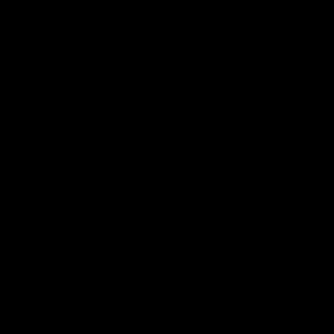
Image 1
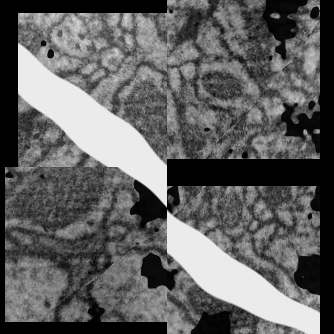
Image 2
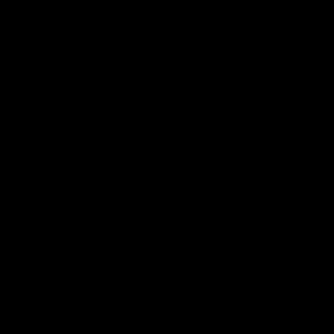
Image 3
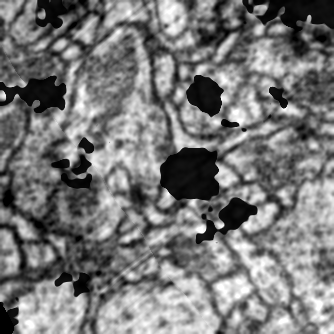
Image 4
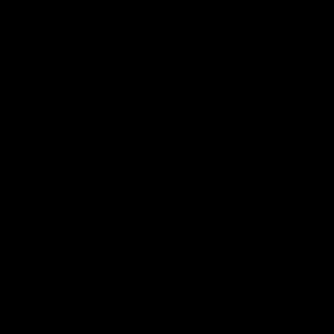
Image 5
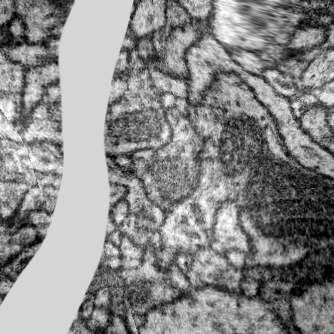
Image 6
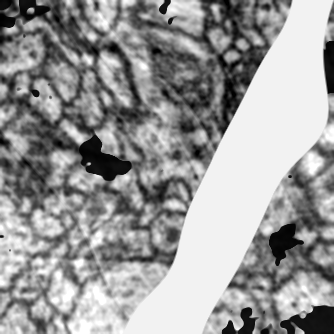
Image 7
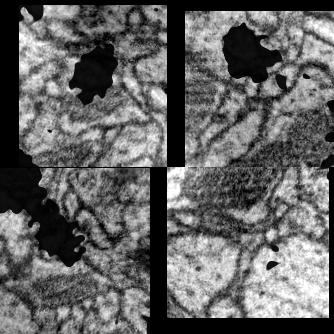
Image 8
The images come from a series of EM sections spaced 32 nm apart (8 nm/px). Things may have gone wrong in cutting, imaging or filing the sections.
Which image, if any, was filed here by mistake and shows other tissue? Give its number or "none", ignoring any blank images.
none

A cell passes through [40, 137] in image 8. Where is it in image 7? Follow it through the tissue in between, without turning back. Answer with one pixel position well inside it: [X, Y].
[86, 113]

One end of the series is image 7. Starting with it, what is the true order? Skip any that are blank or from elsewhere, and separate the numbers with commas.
7, 4, 2, 6, 8

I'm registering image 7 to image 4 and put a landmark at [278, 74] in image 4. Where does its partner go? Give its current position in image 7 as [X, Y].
[11, 75]

